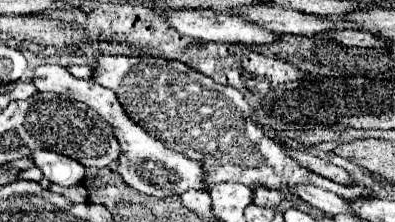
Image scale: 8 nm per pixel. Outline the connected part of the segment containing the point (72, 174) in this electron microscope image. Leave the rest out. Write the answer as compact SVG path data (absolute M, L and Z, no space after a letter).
M36 151L32 153L32 161L42 169L44 177L48 177L56 185L78 185L86 175L84 165L54 151Z

